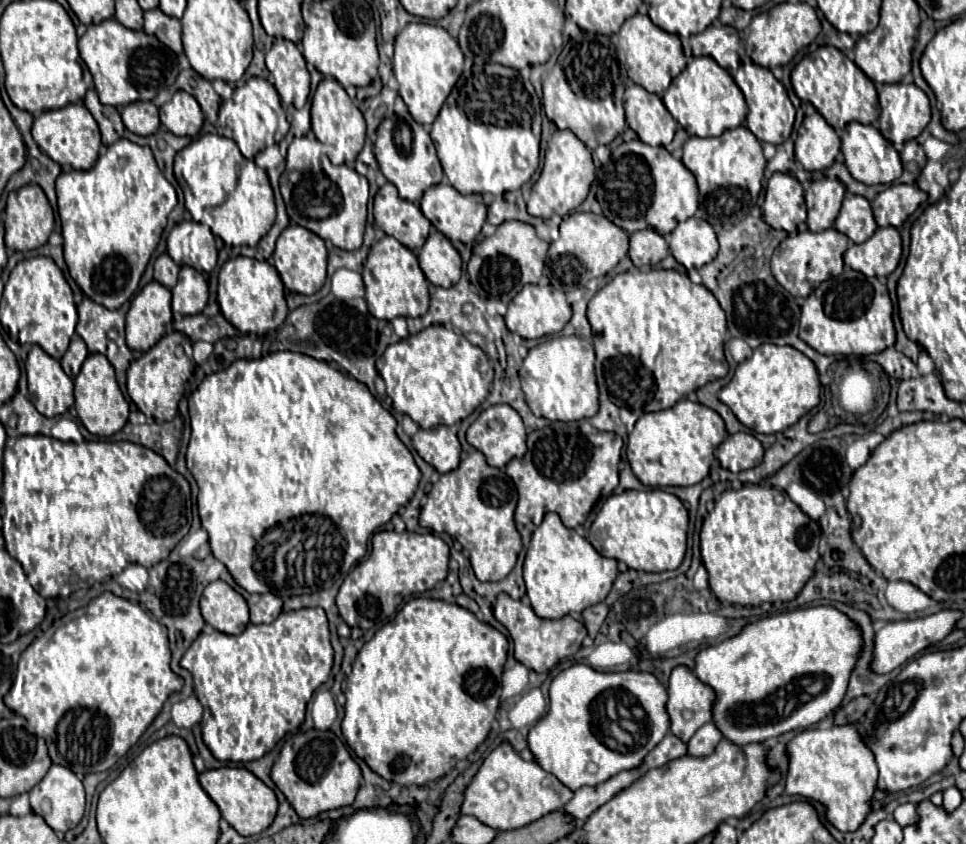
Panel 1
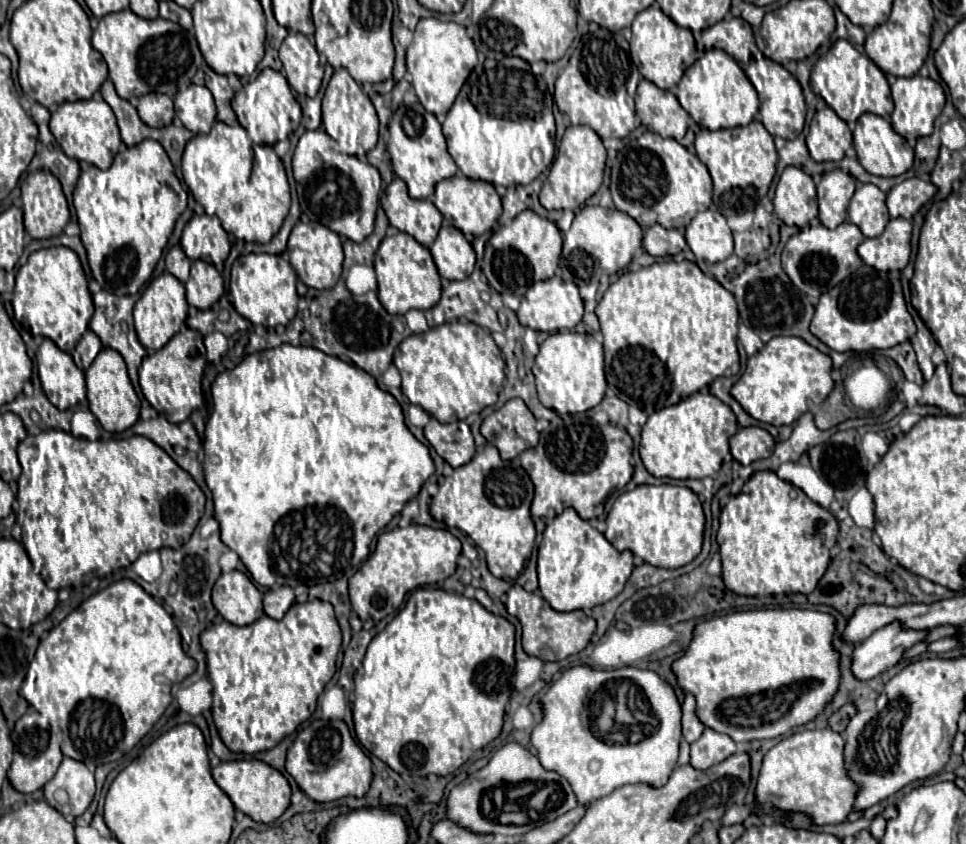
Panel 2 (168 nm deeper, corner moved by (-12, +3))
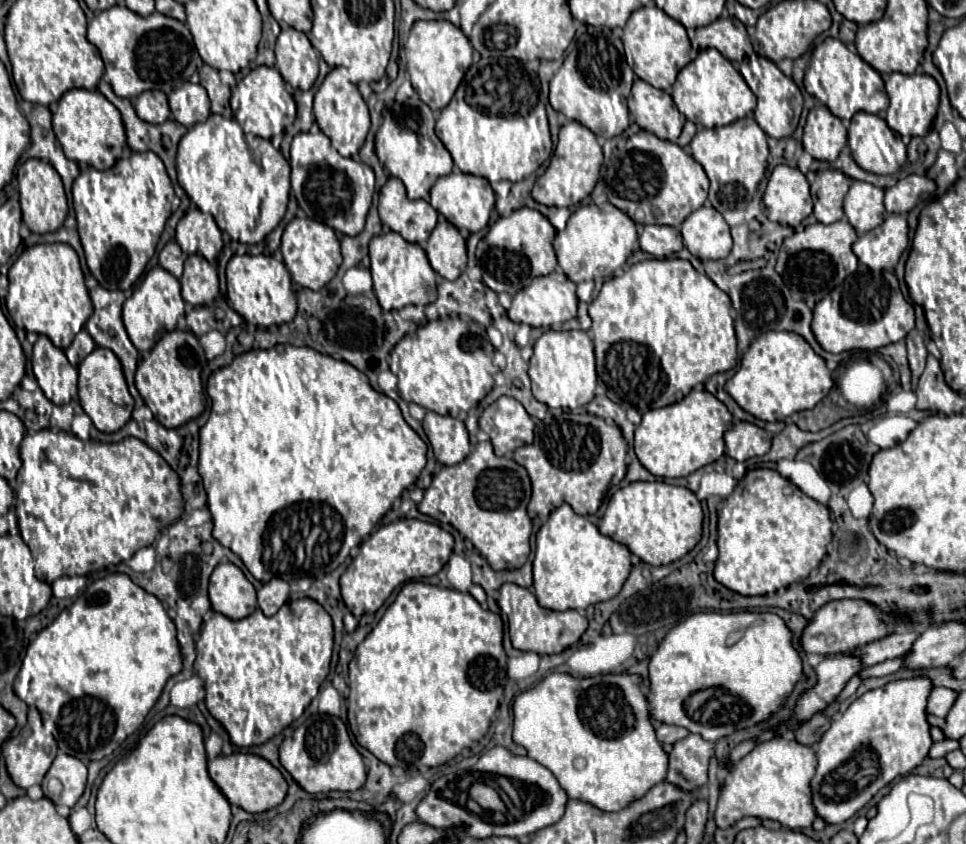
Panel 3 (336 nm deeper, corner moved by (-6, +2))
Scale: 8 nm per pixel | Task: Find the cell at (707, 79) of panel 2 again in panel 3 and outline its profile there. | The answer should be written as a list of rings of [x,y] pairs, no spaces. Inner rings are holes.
[[[703,49],[699,53],[699,57],[695,61],[691,61],[687,67],[683,67],[677,75],[677,81],[673,83],[673,91],[671,97],[677,105],[677,109],[693,123],[701,123],[703,127],[721,127],[721,125],[729,125],[737,119],[743,119],[745,115],[749,115],[749,111],[753,111],[755,107],[755,95],[751,93],[749,85],[745,83],[745,79],[741,77],[741,73],[731,65],[729,59],[725,59],[717,49]]]

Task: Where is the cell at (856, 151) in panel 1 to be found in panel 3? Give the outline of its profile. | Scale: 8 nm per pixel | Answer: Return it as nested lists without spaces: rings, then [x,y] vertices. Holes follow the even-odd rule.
[[[865,111],[853,115],[847,137],[849,137],[849,147],[851,147],[855,163],[861,169],[865,169],[865,171],[871,171],[871,173],[877,173],[877,175],[897,173],[899,167],[907,159],[901,135],[897,135],[895,131],[891,131],[889,125],[885,123],[885,119],[881,119],[879,115],[871,115],[871,113],[865,113]]]

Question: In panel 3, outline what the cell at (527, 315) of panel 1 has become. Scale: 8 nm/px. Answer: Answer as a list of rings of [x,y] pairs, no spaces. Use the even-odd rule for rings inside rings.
[[[557,273],[535,277],[531,285],[521,289],[509,307],[509,319],[515,323],[527,323],[531,327],[551,327],[555,323],[565,323],[577,315],[577,295],[573,281],[559,281]]]

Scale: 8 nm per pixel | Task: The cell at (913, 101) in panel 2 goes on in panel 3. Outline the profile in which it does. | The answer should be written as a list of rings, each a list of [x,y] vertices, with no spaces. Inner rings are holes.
[[[891,73],[891,77],[885,83],[887,95],[889,95],[889,107],[885,113],[887,125],[897,131],[901,137],[917,137],[917,135],[927,135],[931,131],[937,105],[939,105],[939,85],[931,75],[925,73]]]

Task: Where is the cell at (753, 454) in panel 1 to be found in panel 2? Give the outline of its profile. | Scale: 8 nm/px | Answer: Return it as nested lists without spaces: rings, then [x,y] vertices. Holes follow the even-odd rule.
[[[749,426],[749,428],[737,430],[737,434],[729,438],[729,446],[731,446],[733,458],[739,464],[749,466],[755,460],[769,458],[773,454],[775,440],[767,430],[759,426]]]

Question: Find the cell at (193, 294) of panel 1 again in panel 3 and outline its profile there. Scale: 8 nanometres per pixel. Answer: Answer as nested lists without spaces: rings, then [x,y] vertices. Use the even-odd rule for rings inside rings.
[[[201,255],[187,257],[185,271],[179,281],[183,299],[191,305],[209,305],[219,293],[217,269]]]

